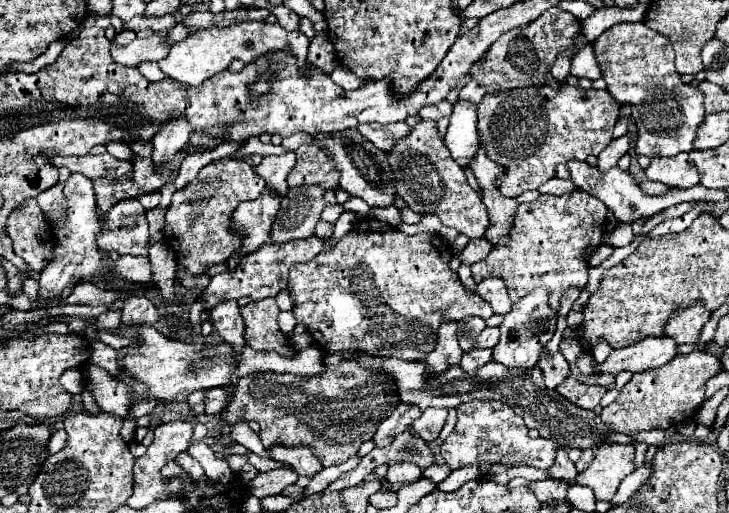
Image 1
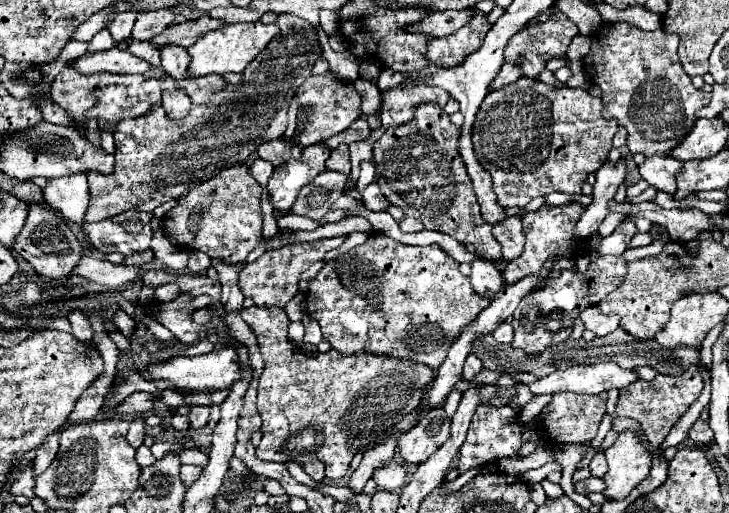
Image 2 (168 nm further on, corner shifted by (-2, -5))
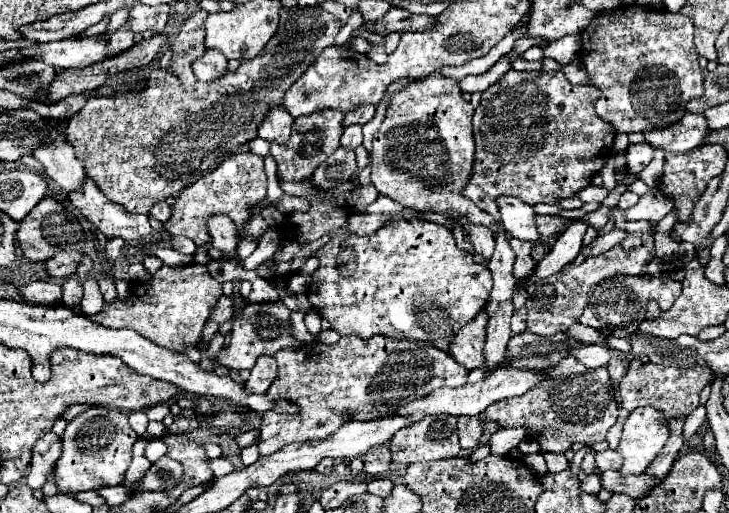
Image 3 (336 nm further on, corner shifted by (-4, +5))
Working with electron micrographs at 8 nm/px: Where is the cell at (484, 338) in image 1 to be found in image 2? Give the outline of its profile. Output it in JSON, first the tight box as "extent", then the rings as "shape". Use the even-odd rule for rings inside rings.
{"extent":[493,323,513,343],"shape":[[[501,323],[495,331],[493,337],[497,343],[511,343],[513,341],[513,327],[509,323]]]}

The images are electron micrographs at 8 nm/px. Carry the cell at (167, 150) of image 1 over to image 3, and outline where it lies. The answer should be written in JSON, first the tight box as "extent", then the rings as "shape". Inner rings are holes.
{"extent":[171,11,207,87],"shape":[[[197,11],[193,15],[189,15],[181,27],[177,37],[173,39],[173,59],[171,59],[171,73],[175,73],[181,79],[183,87],[191,87],[197,79],[193,73],[193,61],[195,57],[201,57],[207,49],[203,45],[203,37],[205,37],[205,29],[203,29],[203,21],[207,19],[207,11]]]}

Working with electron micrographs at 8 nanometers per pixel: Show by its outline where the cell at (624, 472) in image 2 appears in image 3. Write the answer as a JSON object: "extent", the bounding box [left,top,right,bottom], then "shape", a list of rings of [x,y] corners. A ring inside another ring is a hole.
{"extent":[617,409,669,475],"shape":[[[635,409],[623,427],[621,445],[617,449],[623,457],[623,467],[619,471],[625,475],[645,473],[667,443],[667,437],[669,423],[663,421],[663,413],[659,413],[659,409]]]}

